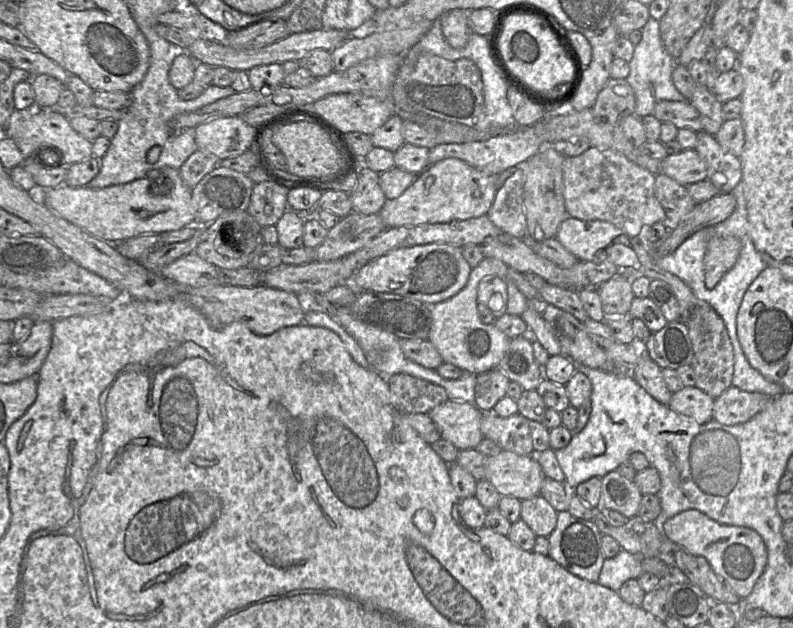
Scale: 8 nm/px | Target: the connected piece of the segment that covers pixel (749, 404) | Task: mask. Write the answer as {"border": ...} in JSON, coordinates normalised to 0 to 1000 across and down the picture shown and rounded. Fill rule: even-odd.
{"border":[[[921,615],[902,634],[899,667],[914,677],[939,674],[956,659],[972,632],[957,624],[943,624]]]}

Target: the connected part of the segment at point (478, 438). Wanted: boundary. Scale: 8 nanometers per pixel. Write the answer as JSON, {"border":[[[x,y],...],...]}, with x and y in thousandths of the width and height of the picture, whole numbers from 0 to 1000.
{"border":[[[565,635],[562,640],[546,650],[540,661],[554,683],[557,699],[569,704],[579,717],[586,717],[599,713],[610,697],[605,683],[608,658],[598,642]]]}

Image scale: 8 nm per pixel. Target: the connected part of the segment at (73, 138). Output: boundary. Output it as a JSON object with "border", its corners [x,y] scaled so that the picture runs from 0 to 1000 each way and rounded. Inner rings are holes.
{"border":[[[18,172],[8,204],[8,215],[19,226],[30,252],[38,250],[43,240],[57,237],[63,248],[68,247],[68,242],[73,244],[77,261],[86,266],[117,250],[116,225],[96,210],[88,199],[87,188],[74,175],[53,172],[49,177],[37,177]]]}

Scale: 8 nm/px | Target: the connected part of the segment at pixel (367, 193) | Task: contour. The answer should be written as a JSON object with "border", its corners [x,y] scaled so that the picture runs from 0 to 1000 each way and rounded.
{"border":[[[454,264],[450,296],[441,309],[445,338],[459,342],[478,339],[487,322],[487,314],[478,295],[479,277],[460,264]]]}

